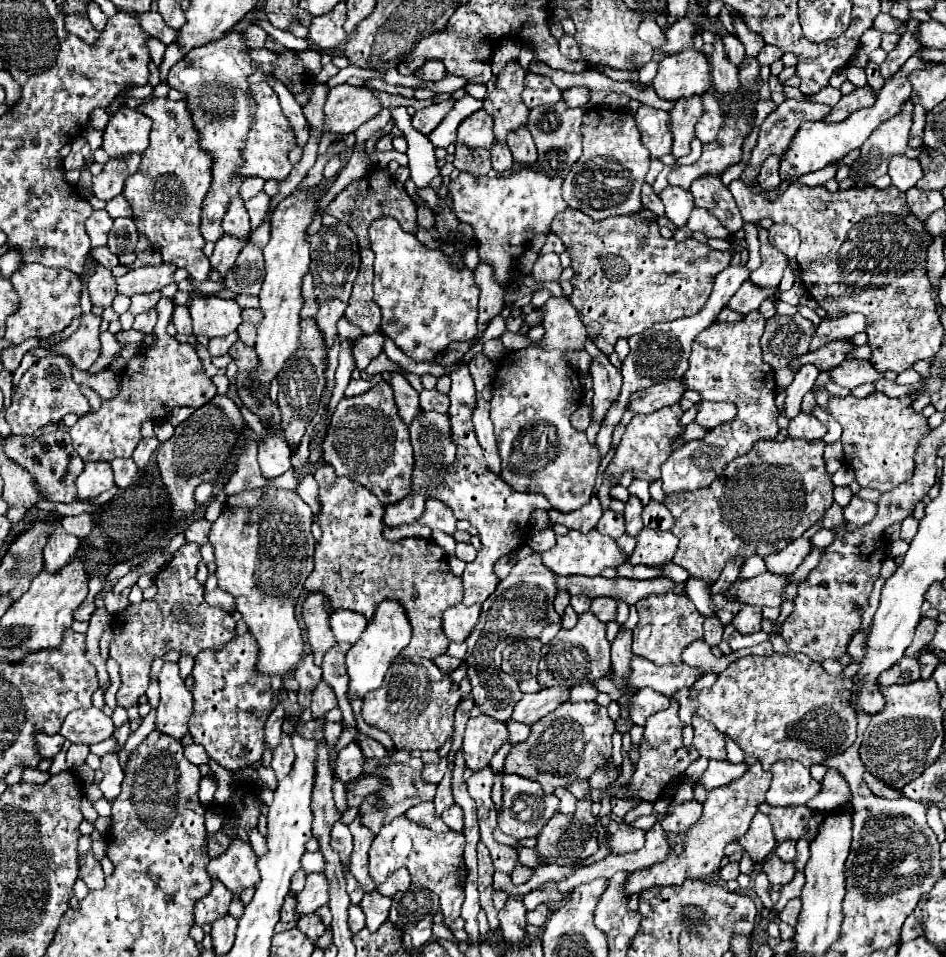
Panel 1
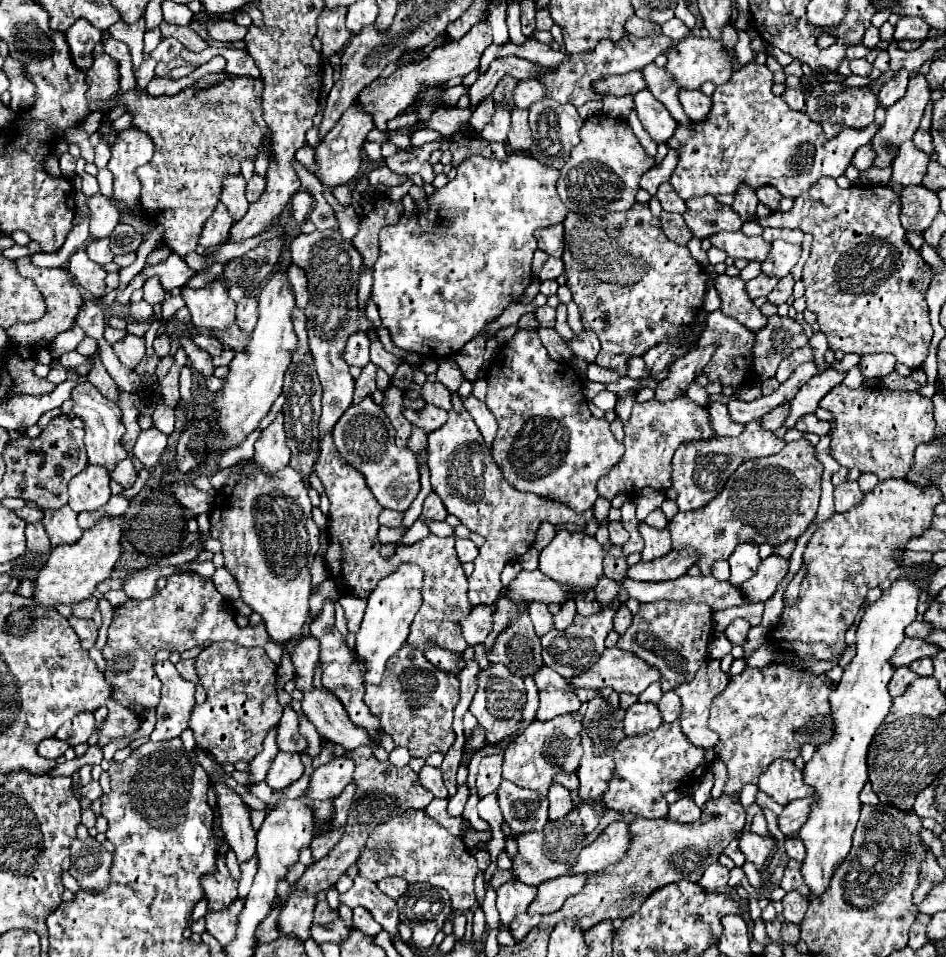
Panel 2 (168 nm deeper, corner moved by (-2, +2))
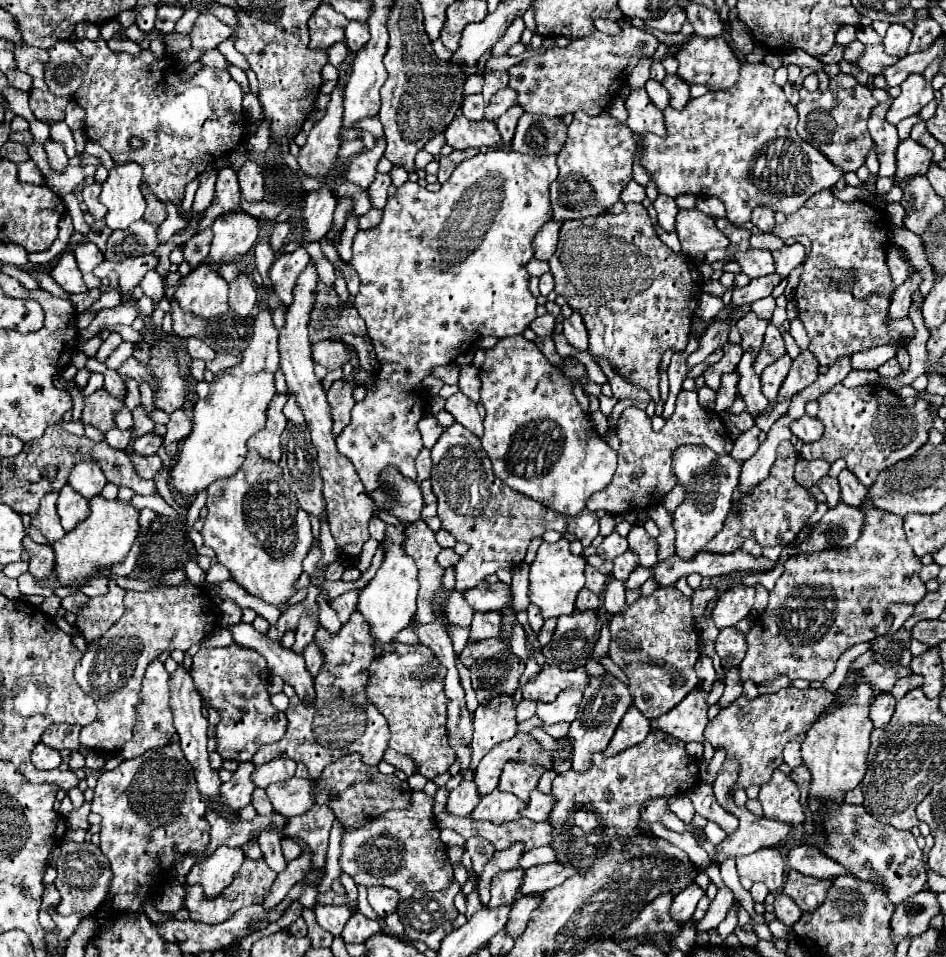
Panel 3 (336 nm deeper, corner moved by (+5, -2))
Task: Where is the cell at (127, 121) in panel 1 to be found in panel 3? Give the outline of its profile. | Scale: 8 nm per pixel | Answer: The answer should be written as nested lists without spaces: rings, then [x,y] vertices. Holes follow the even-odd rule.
[[[114,164],[106,182],[102,184],[100,202],[108,208],[106,224],[112,230],[124,230],[132,222],[142,220],[146,200],[140,192],[142,166],[138,164]]]

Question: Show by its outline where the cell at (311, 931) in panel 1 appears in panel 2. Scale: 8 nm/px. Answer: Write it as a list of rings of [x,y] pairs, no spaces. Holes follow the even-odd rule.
[[[327,900],[325,902],[317,902],[317,906],[315,906],[315,922],[325,924],[325,922],[331,922],[335,918],[339,918],[339,914],[337,914],[337,910],[333,910],[327,904]]]

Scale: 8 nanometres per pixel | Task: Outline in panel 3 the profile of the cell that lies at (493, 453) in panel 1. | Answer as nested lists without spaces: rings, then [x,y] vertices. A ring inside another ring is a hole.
[[[462,392],[450,396],[446,400],[446,410],[456,418],[456,422],[460,422],[464,428],[470,428],[472,434],[476,436],[482,436],[484,432],[484,424],[482,424],[482,418],[476,410],[476,404],[466,398]]]

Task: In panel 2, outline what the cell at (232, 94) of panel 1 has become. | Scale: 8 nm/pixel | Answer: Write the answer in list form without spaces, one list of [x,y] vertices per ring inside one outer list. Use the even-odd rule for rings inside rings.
[[[219,202],[213,216],[209,218],[209,222],[205,222],[203,226],[203,232],[201,232],[201,238],[199,238],[199,244],[203,248],[213,248],[217,246],[219,242],[223,242],[229,234],[229,228],[233,224],[233,218],[229,216],[227,208]]]

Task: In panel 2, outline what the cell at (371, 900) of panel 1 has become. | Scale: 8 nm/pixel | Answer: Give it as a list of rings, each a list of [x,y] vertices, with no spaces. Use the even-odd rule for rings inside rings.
[[[361,906],[353,908],[353,924],[357,930],[361,930],[367,936],[377,936],[383,930],[381,924],[377,924],[367,910],[361,910]]]

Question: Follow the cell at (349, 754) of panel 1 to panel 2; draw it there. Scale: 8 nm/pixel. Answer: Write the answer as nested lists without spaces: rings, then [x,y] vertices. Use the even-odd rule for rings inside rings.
[[[333,758],[329,764],[319,766],[309,776],[309,788],[305,796],[309,800],[331,800],[341,794],[341,790],[351,782],[353,762],[349,758]]]

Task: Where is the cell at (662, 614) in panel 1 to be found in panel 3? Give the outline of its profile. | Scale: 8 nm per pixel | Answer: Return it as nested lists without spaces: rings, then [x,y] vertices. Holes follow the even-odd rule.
[[[676,586],[656,588],[652,596],[642,596],[632,606],[626,606],[620,614],[614,614],[610,620],[610,634],[610,658],[630,678],[630,692],[636,698],[632,704],[638,706],[646,718],[658,718],[666,710],[672,710],[690,690],[698,686],[694,664],[700,656],[700,638],[694,626],[692,600],[684,596]]]

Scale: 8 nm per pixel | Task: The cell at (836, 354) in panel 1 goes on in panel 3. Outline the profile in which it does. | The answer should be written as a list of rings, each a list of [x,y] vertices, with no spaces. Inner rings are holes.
[[[784,354],[782,358],[778,358],[778,362],[774,362],[772,366],[768,366],[764,372],[762,372],[762,392],[768,400],[774,400],[776,398],[776,392],[780,390],[788,370],[792,366],[792,358],[788,354]]]

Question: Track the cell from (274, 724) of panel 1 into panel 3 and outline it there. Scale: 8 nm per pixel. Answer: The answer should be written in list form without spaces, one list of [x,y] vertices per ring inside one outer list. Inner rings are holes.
[[[240,762],[238,770],[232,774],[232,778],[222,784],[220,790],[220,800],[222,804],[228,804],[232,810],[242,810],[252,802],[252,792],[254,792],[254,782],[252,782],[252,772],[254,772],[254,762]]]

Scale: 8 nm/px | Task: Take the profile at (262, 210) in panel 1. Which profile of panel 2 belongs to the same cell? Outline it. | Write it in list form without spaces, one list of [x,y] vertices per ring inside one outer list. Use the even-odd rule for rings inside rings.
[[[253,174],[253,178],[247,182],[247,200],[249,202],[257,202],[257,198],[261,198],[261,192],[265,190],[265,178],[259,174]]]

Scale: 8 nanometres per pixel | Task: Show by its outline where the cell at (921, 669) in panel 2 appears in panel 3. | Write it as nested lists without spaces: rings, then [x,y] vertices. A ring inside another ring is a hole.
[[[910,674],[910,676],[900,678],[900,680],[894,684],[892,694],[894,694],[894,698],[896,698],[896,700],[900,700],[908,690],[918,688],[918,686],[922,686],[922,678],[918,678],[918,674]]]

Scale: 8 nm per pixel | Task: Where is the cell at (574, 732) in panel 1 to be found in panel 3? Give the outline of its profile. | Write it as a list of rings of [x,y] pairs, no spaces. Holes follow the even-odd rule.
[[[508,762],[502,770],[498,788],[516,794],[520,800],[528,802],[528,794],[536,788],[546,766],[526,766],[526,762]]]

